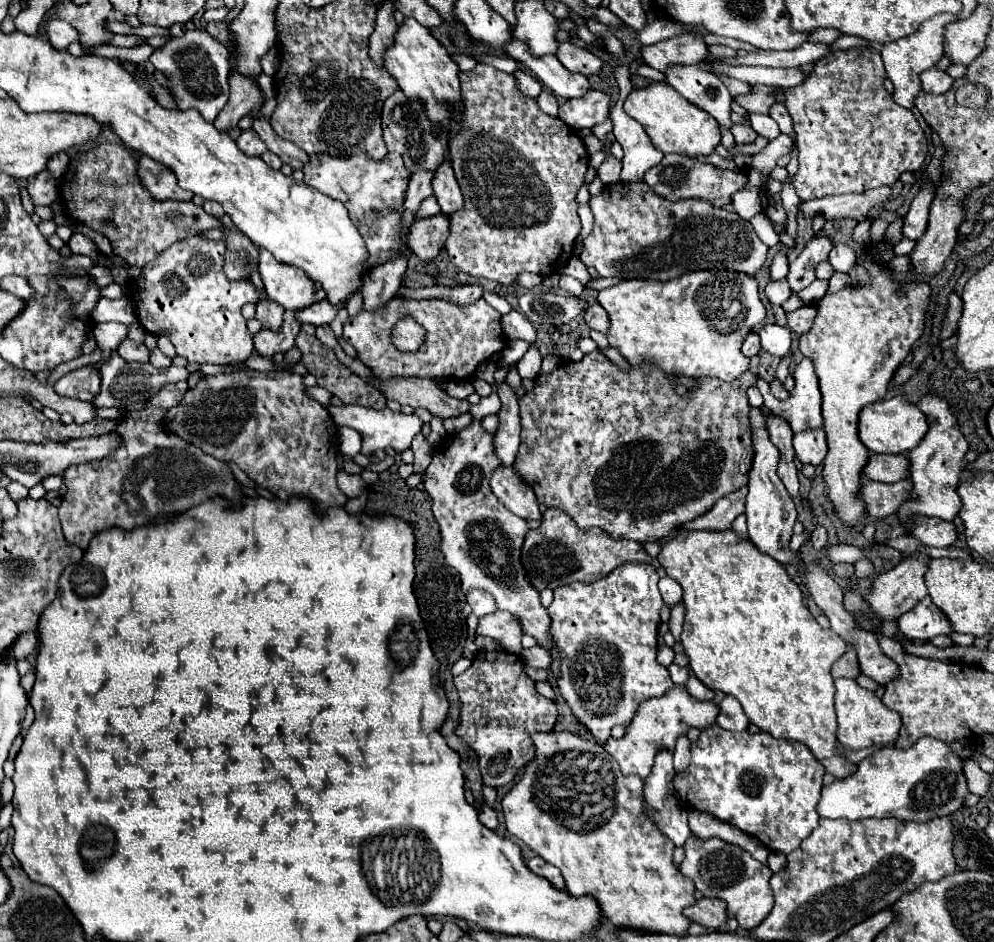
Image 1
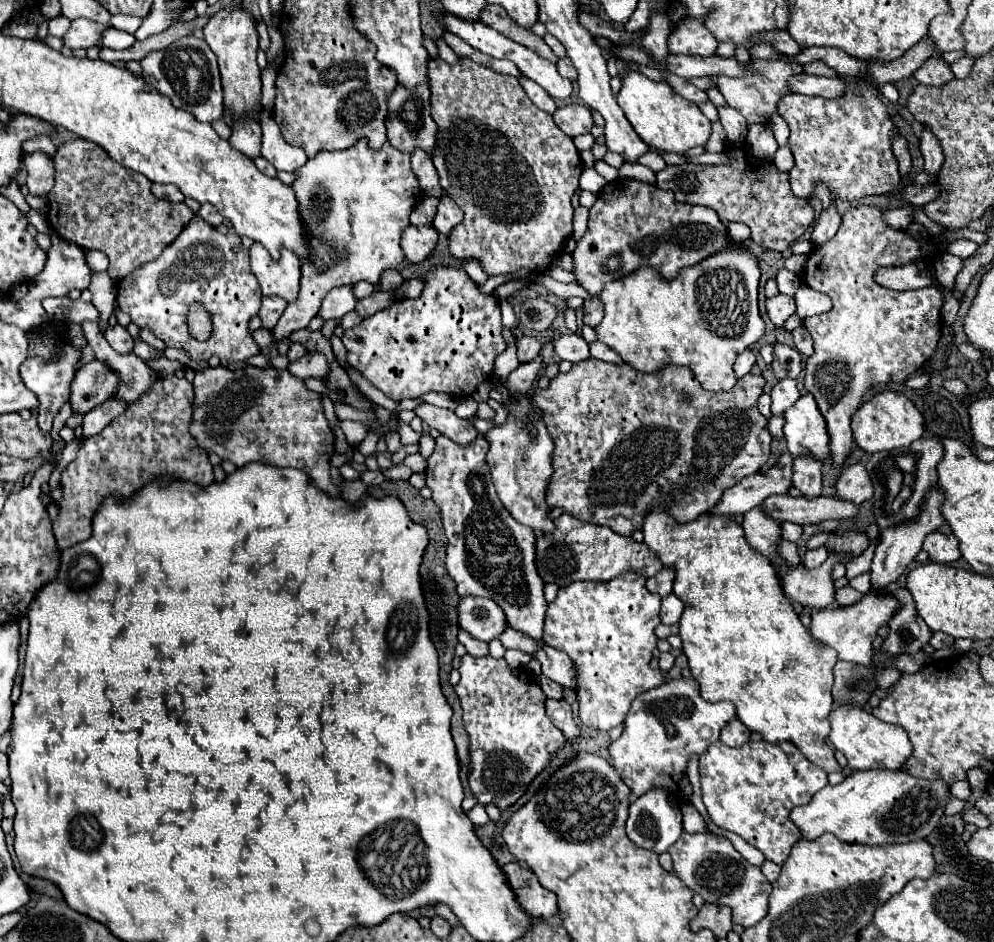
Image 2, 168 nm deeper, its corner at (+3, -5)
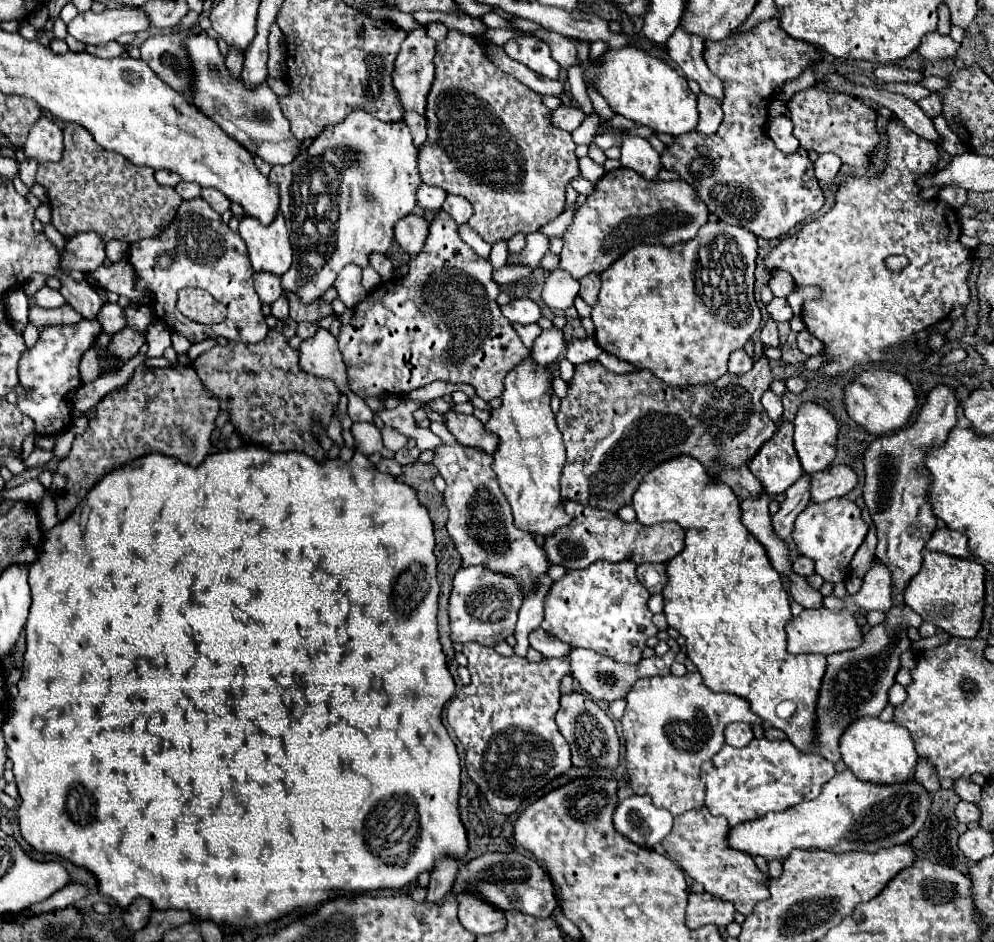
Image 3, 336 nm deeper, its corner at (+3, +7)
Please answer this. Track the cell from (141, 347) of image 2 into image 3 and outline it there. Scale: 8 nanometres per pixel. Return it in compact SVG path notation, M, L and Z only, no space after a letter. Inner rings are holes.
M125 306L125 316L127 316L127 326L133 326L133 330L147 330L147 326L155 320L155 314L149 306Z

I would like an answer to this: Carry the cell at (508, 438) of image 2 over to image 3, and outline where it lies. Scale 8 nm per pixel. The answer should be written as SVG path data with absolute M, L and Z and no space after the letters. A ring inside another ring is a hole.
M527 356L507 372L503 382L503 404L491 412L491 420L485 424L487 430L499 436L499 448L493 454L493 470L501 492L511 506L515 526L529 534L549 538L557 528L571 522L563 510L563 500L559 494L559 478L565 466L565 446L561 432L555 426L555 414L549 406L553 376L547 366L537 366L533 356Z

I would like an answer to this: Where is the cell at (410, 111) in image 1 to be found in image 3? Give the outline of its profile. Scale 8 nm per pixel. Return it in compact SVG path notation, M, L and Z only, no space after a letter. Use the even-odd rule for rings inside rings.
M425 28L409 32L407 40L401 44L399 56L395 60L393 84L399 92L399 100L405 112L407 110L415 110L419 114L425 112L425 102L435 72L433 56L435 40L427 36Z

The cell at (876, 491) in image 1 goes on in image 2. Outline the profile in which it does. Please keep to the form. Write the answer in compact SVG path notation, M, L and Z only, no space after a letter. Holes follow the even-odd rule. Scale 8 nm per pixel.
M791 494L769 496L765 502L765 510L779 518L781 522L789 520L801 526L821 524L825 520L845 520L855 518L859 514L859 504L835 498L835 496L819 496L819 498L793 498Z

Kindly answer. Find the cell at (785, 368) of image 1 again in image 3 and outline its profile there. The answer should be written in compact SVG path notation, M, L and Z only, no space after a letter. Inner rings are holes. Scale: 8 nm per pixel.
M767 320L765 322L765 326L763 326L763 330L761 330L761 342L765 344L765 346L779 346L779 334L777 334L777 324L775 324L775 320Z

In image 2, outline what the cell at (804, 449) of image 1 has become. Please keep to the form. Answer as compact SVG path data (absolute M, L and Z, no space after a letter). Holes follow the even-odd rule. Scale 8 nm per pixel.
M815 456L793 458L793 486L807 498L821 496L821 466L823 460Z

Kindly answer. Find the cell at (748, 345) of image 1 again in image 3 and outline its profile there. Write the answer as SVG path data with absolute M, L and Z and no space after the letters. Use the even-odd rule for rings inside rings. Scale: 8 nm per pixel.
M737 350L729 358L729 372L731 374L745 374L753 368L753 358L745 350Z

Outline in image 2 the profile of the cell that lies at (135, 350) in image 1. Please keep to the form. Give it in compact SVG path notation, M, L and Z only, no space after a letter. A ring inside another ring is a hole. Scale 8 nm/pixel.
M115 326L115 328L109 328L105 330L105 340L109 342L109 346L119 352L119 354L131 354L133 352L133 338L131 334L123 328L123 326Z

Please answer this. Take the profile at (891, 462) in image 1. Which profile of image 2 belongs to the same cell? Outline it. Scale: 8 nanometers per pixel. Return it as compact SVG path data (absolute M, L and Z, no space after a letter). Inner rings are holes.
M857 462L857 464L845 468L841 472L841 476L837 478L835 490L837 490L839 498L845 498L845 500L851 500L857 504L873 498L873 494L875 494L871 476L863 462Z

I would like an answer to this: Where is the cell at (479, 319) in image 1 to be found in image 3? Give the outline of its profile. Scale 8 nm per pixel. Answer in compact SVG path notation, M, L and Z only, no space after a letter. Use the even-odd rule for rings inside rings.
M435 210L429 224L429 236L423 250L409 262L409 272L403 278L381 282L363 302L355 306L349 324L341 326L339 348L347 364L349 390L361 398L367 396L405 396L435 380L471 384L485 402L503 392L503 378L513 366L531 354L513 330L511 322L497 306L499 286L491 278L493 266L477 256L461 238L459 226L445 210Z

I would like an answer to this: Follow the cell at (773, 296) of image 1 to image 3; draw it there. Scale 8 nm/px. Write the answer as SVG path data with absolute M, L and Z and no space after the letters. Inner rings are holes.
M773 298L769 304L767 304L767 310L771 314L771 318L775 322L789 322L791 316L793 316L793 310L791 306L787 304L785 298Z

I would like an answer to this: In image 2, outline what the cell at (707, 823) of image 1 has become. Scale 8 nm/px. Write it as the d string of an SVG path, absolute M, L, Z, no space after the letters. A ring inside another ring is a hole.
M685 802L685 804L681 806L681 812L683 812L685 832L689 832L689 834L697 834L697 832L707 832L707 834L711 834L711 830L707 828L705 818L699 814L699 810L697 810L691 802Z

